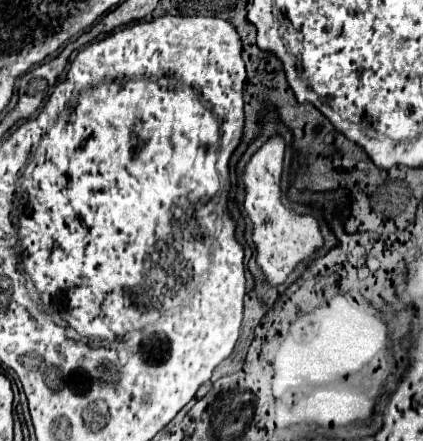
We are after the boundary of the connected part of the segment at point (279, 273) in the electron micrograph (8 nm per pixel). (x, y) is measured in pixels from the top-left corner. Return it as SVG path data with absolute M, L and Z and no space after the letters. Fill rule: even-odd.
M276 133L272 137L268 137L268 141L250 157L250 161L244 167L244 185L246 185L246 189L244 189L244 211L252 221L252 241L256 245L256 265L262 269L262 275L264 275L264 279L270 287L282 285L300 261L312 257L324 245L324 237L322 237L318 219L312 213L302 215L294 209L288 209L282 203L280 179L282 179L285 149L284 137L280 133Z

